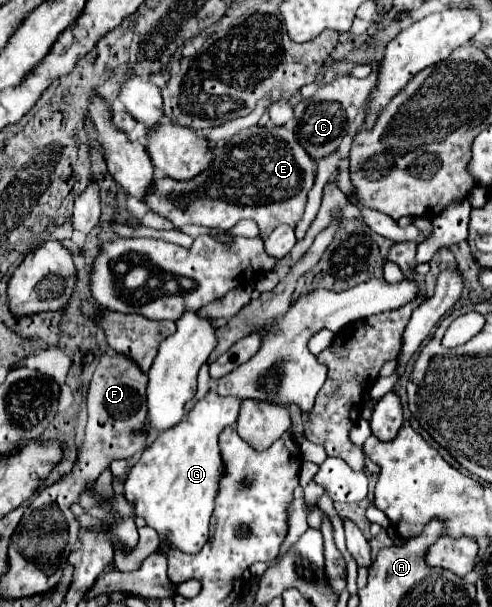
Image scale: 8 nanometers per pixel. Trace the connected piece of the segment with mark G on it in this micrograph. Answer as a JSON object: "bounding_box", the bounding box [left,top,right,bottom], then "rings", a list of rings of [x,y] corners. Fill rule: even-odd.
{"bounding_box":[125,390,241,554],"rings":[[[215,390],[187,414],[187,420],[163,430],[151,446],[143,450],[141,460],[125,478],[125,498],[135,502],[135,514],[143,516],[147,526],[161,534],[165,548],[173,546],[185,554],[197,554],[209,538],[209,518],[215,508],[219,480],[223,476],[223,460],[219,452],[219,434],[227,426],[235,426],[241,400],[219,396]],[[169,538],[169,546],[165,540]]]}

